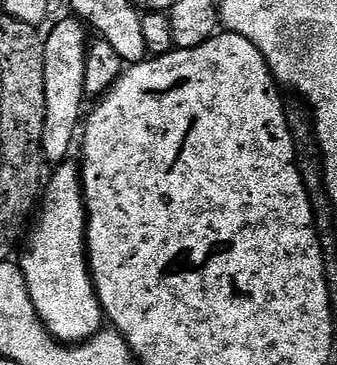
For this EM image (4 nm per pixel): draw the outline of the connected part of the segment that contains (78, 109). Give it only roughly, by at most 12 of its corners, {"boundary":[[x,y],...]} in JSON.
{"boundary":[[62,19],[44,43],[41,153],[71,154],[84,111],[87,27]]}

